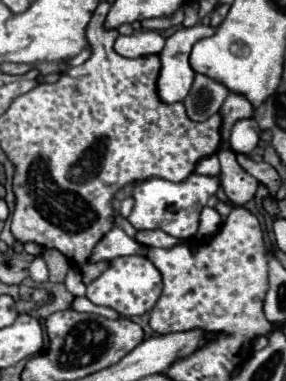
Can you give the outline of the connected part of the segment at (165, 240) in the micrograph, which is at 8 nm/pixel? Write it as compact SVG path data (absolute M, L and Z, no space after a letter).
M138 230L136 232L136 242L142 246L158 246L158 248L172 248L178 244L178 238L164 234L162 230Z

